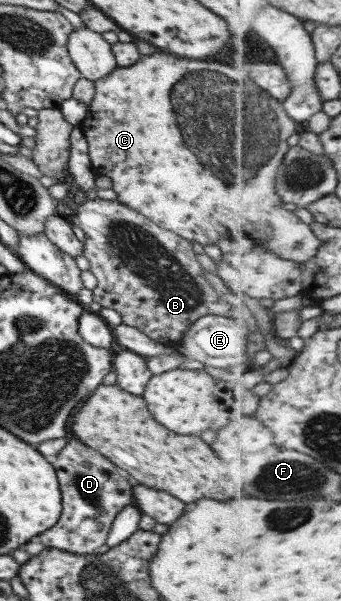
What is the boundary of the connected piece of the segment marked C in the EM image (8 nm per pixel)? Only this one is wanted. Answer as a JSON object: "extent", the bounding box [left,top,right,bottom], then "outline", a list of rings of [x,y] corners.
{"extent":[79,54,323,264],"outline":[[[149,54],[141,55],[137,62],[128,67],[115,67],[107,76],[94,80],[94,94],[91,98],[86,117],[80,122],[79,127],[85,140],[87,141],[88,157],[90,167],[94,176],[107,176],[111,180],[111,190],[116,194],[116,200],[145,216],[152,223],[159,225],[161,228],[174,232],[176,236],[189,242],[197,242],[206,248],[207,251],[217,251],[221,246],[228,244],[234,250],[250,250],[254,248],[265,248],[269,252],[293,260],[301,264],[313,263],[315,256],[318,256],[319,248],[323,247],[314,229],[309,224],[301,222],[293,211],[295,206],[291,203],[283,202],[283,197],[275,193],[275,176],[279,176],[279,168],[283,168],[283,160],[289,146],[289,138],[297,133],[297,121],[288,115],[288,112],[280,100],[270,95],[259,84],[253,82],[251,73],[247,68],[237,70],[235,65],[227,68],[227,64],[219,62],[203,62],[203,60],[185,60],[185,58],[175,58],[169,54]]]}

